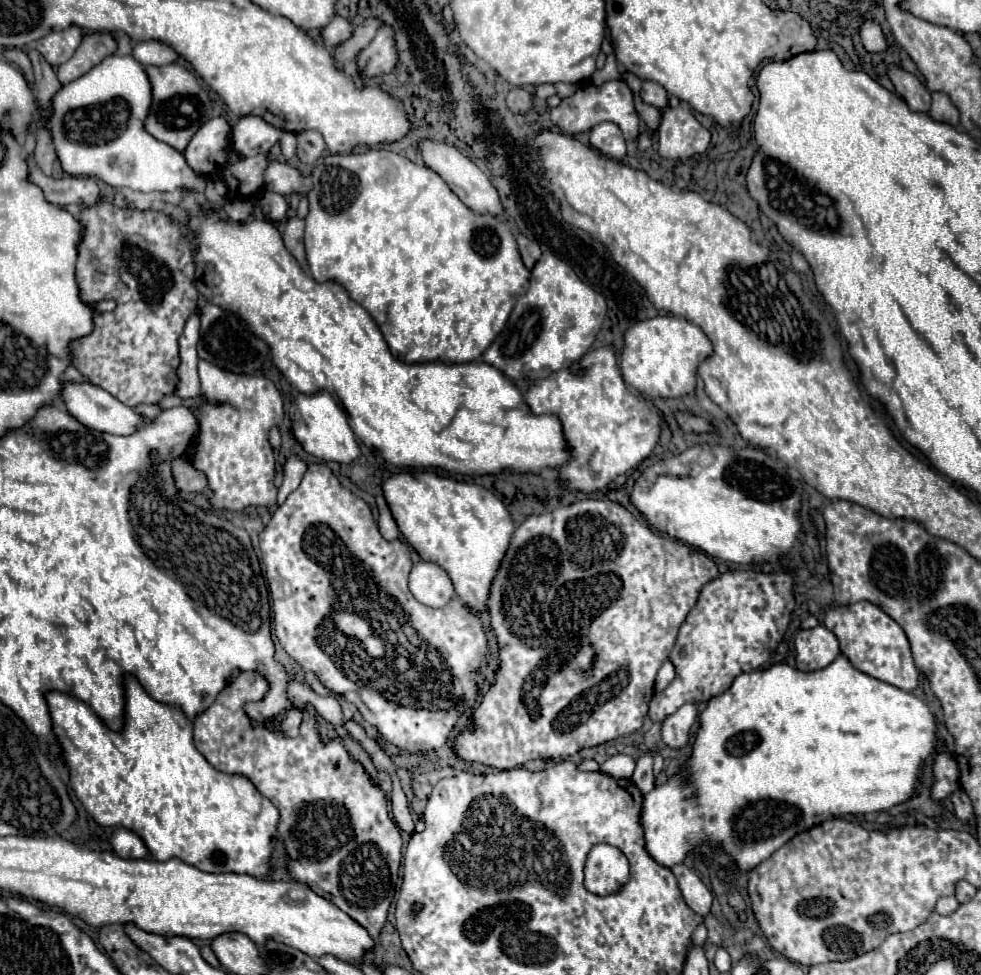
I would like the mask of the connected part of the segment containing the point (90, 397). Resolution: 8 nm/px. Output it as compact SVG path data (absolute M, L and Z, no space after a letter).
M67 383L63 393L61 393L69 413L83 423L85 427L99 431L99 433L111 433L111 435L131 435L139 429L143 417L139 413L135 413L133 407L127 407L125 403L121 403L119 399L115 399L113 395L109 395L107 391L103 391L101 387L87 383Z

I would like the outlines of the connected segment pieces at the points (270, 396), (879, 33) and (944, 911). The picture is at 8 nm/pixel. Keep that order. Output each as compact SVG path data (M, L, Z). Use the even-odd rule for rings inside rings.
M199 361L199 379L207 405L195 411L201 427L189 449L189 461L207 475L209 489L213 491L211 505L229 511L275 505L275 455L269 445L269 429L281 425L285 415L277 387L261 375L235 375L207 361ZM217 401L221 405L215 405Z
M861 21L857 31L859 31L863 47L869 53L883 53L889 49L889 41L883 33L883 27L877 21Z
M943 897L943 899L939 899L939 901L937 901L935 911L937 911L939 915L951 915L957 907L959 907L959 903L957 903L957 899L955 899L955 897Z

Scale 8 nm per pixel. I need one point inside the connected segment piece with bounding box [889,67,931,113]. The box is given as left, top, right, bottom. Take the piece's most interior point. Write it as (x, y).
(908, 86)

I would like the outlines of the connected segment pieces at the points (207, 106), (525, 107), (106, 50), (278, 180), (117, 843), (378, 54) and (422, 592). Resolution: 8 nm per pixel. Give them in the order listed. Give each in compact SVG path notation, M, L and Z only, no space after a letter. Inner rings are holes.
M165 65L165 67L145 67L145 73L151 81L151 107L145 119L145 131L155 139L171 145L179 153L185 151L187 143L195 135L195 131L203 125L203 121L211 119L211 101L207 93L201 89L199 81L191 71L181 65Z
M513 87L511 97L507 97L507 105L513 113L527 113L533 107L533 95L521 87Z
M87 33L75 55L57 69L57 79L61 81L61 85L67 85L85 75L89 69L99 65L107 55L113 55L115 51L117 43L111 33Z
M271 161L265 171L265 189L279 195L297 193L301 197L307 197L307 193L311 191L311 183L299 173L299 169L287 163Z
M119 827L113 833L111 845L113 845L115 855L119 855L121 859L133 859L135 861L135 859L145 859L147 857L147 847L139 839L139 835L135 835L133 831L127 831L123 827Z
M383 25L375 39L359 53L357 57L357 71L365 71L367 77L389 73L399 61L395 49L395 31L391 25Z
M417 561L409 575L413 597L429 607L443 607L455 595L449 575L431 561Z

